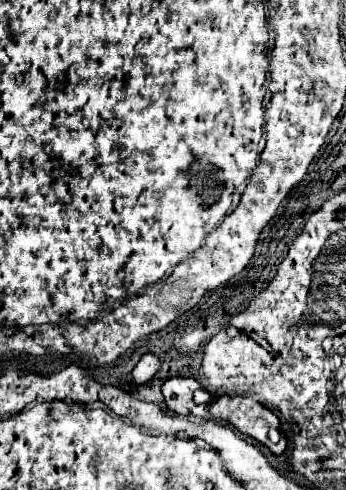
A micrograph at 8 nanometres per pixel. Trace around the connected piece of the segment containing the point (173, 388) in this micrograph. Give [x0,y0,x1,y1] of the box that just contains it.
[162,377,198,415]

